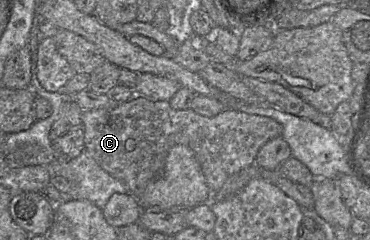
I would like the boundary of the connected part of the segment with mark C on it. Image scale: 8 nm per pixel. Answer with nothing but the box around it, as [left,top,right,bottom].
[83,96,281,199]

